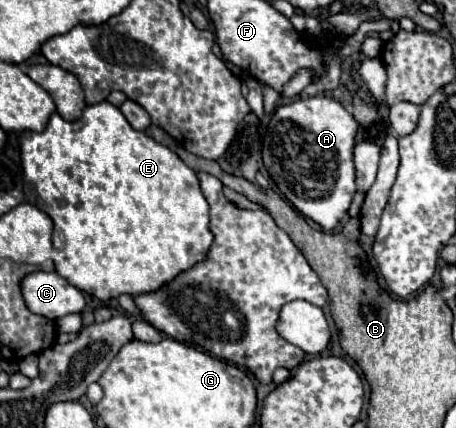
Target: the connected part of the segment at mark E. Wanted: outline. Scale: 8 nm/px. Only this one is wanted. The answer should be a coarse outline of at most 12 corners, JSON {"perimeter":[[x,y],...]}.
{"perimeter":[[111,102],[19,134],[51,260],[99,300],[205,258],[209,204]]}

